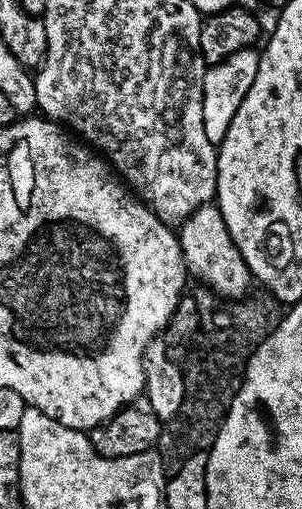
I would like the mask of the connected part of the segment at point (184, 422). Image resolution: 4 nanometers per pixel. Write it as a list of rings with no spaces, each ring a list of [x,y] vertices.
[[[208,288],[198,291],[195,297],[206,350],[193,367],[188,367],[183,408],[179,408],[175,417],[164,423],[161,439],[156,444],[161,461],[169,468],[181,466],[191,456],[208,451],[213,445],[225,413],[229,411],[229,405],[243,384],[245,367],[259,347],[273,335],[283,317],[282,303],[272,296],[246,296],[240,300],[226,300]]]

